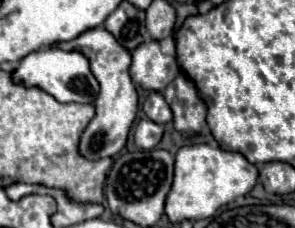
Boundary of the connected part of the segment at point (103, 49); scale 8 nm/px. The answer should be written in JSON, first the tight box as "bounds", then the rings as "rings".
{"bounds":[52,28,138,160],"rings":[[[94,28],[88,30],[84,34],[80,34],[80,38],[74,38],[72,42],[58,42],[52,44],[52,48],[60,48],[60,50],[74,50],[80,52],[88,58],[90,62],[90,70],[96,76],[96,80],[100,82],[100,94],[98,100],[94,102],[96,108],[96,116],[92,118],[92,122],[86,126],[82,138],[80,138],[80,154],[88,160],[100,160],[100,158],[112,158],[114,154],[118,154],[126,140],[128,140],[128,130],[136,118],[136,110],[138,110],[138,94],[136,94],[136,86],[130,80],[128,68],[130,68],[130,54],[128,50],[124,50],[114,38],[112,34],[108,34],[104,28]]]}

